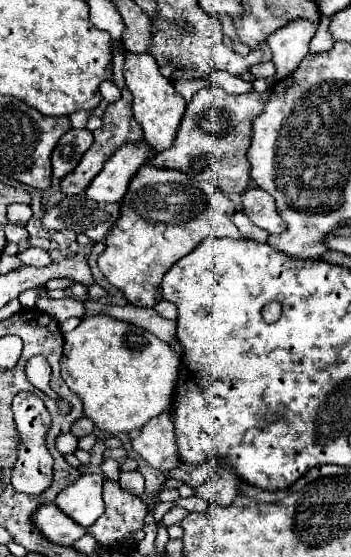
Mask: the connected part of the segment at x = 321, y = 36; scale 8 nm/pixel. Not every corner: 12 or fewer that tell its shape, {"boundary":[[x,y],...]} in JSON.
{"boundary":[[329,17],[321,23],[309,43],[311,53],[323,53],[335,41],[329,35]]}

